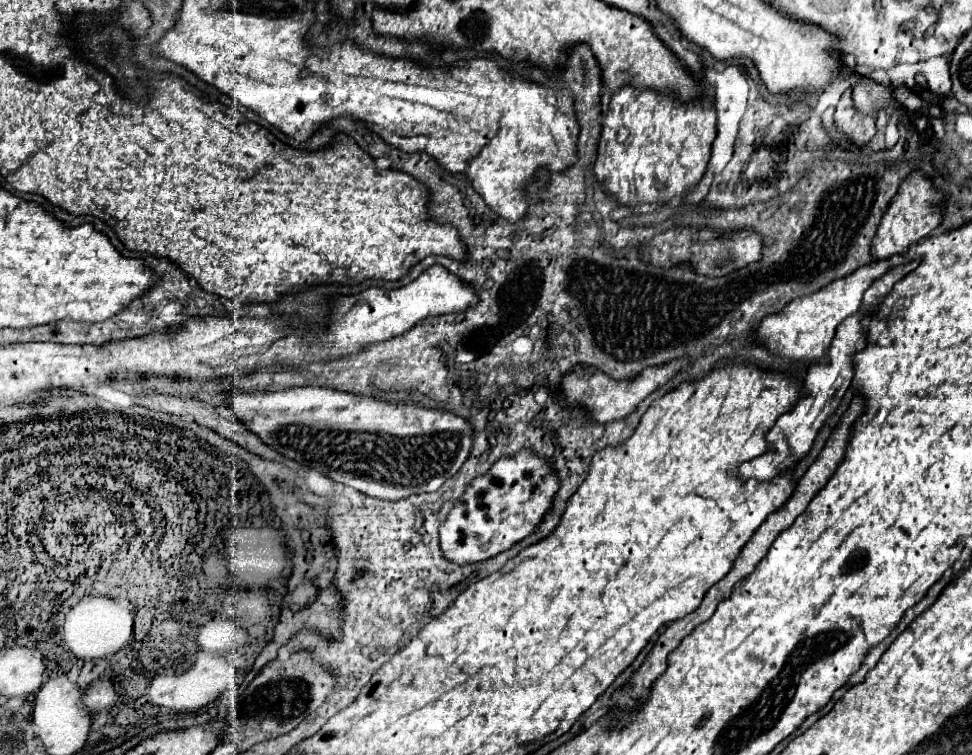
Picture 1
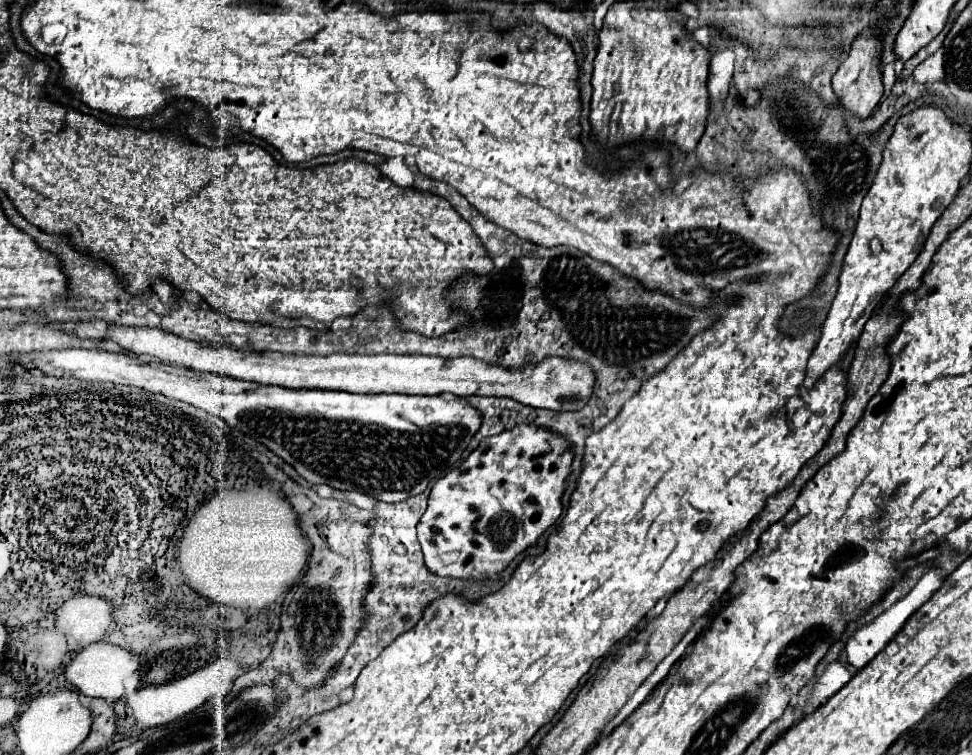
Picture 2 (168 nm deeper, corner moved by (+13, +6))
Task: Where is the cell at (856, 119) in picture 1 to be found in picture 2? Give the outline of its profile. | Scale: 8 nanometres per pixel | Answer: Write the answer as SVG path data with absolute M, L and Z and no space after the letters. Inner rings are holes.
M873 30L861 32L857 36L857 40L853 42L849 56L839 64L839 70L835 72L835 76L831 80L833 92L839 98L841 106L845 110L851 110L853 114L857 114L859 120L869 118L873 108L877 106L879 98L883 96L881 70L879 70L879 50L881 50L881 42L877 38L877 32L873 32Z

